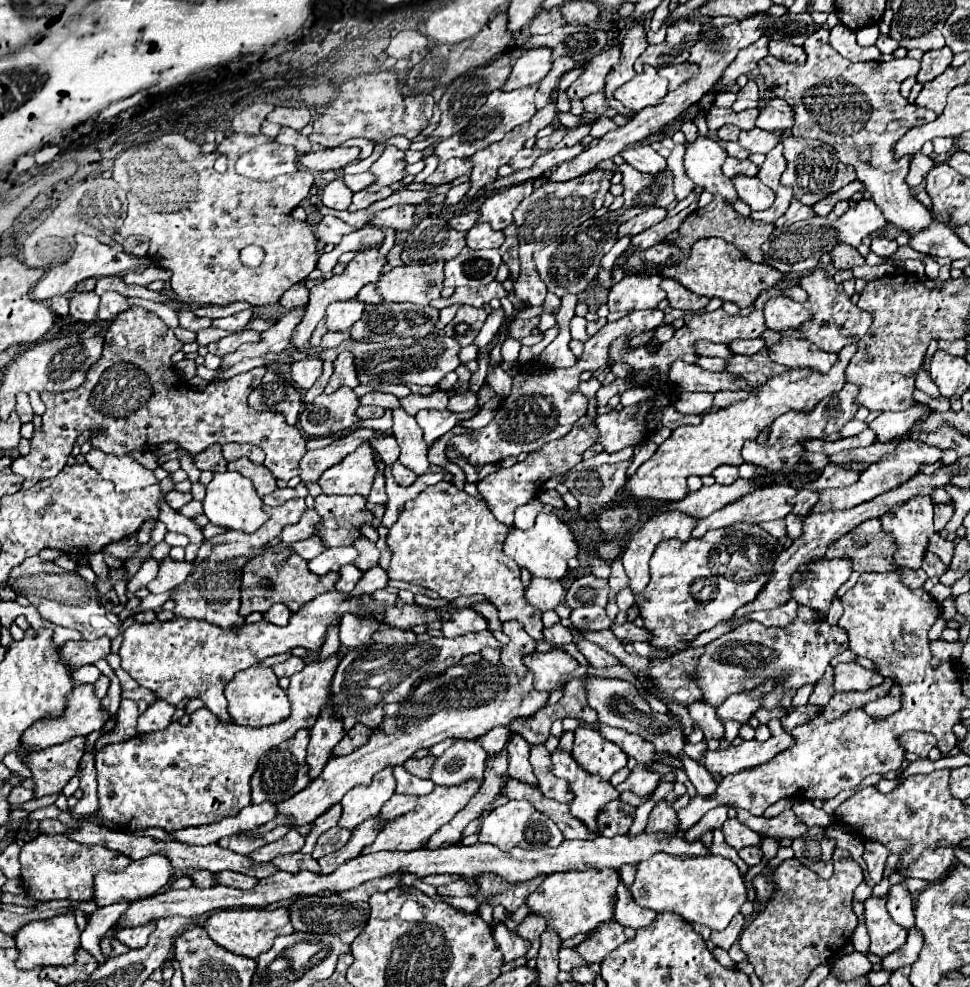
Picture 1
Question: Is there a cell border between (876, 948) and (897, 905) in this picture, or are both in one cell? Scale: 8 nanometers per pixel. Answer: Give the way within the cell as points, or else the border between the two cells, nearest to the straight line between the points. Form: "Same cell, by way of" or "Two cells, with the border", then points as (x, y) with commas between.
Two cells, with the border (888, 894), (886, 904), (888, 914), (896, 924), (908, 930)

